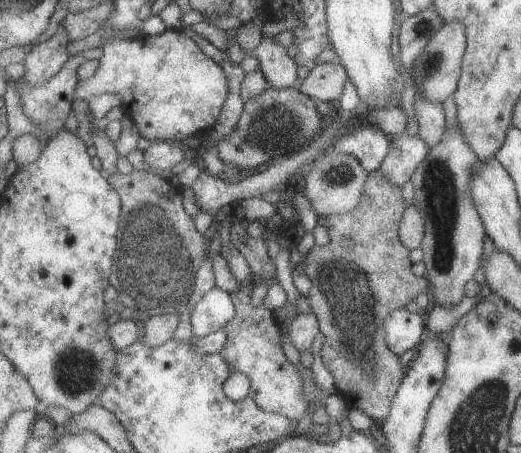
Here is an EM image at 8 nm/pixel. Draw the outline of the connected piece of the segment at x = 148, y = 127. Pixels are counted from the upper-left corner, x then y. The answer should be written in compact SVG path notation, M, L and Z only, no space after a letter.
M167 29L157 36L142 34L134 39L118 39L110 35L105 41L101 64L89 80L79 81L75 97L86 100L92 95L112 93L119 97L124 115L135 123L140 136L152 142L171 142L184 144L190 136L210 133L231 93L230 84L223 67L211 56L206 55L200 44L190 39L182 30Z

